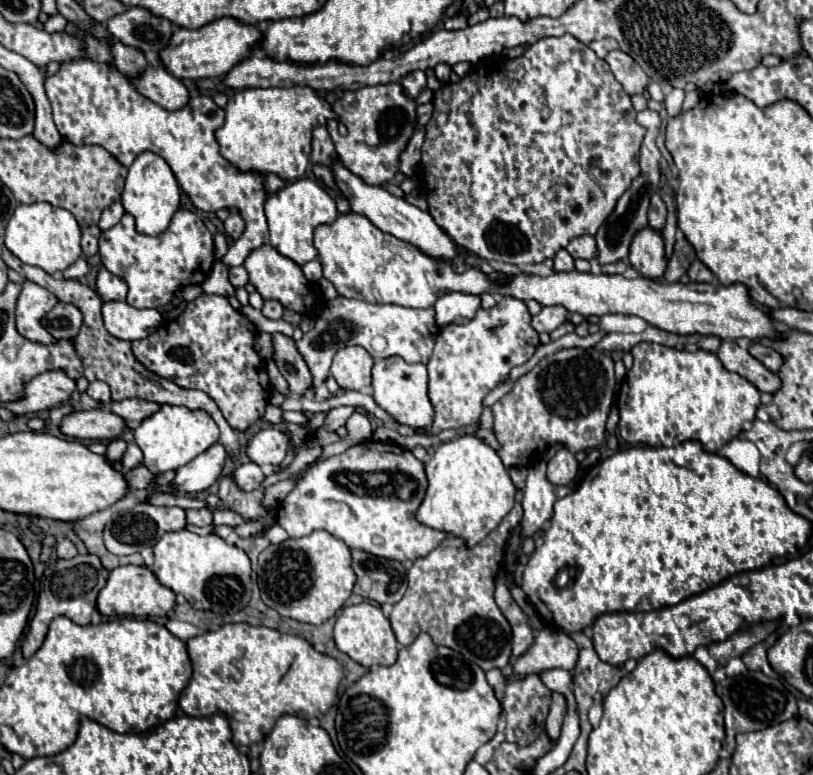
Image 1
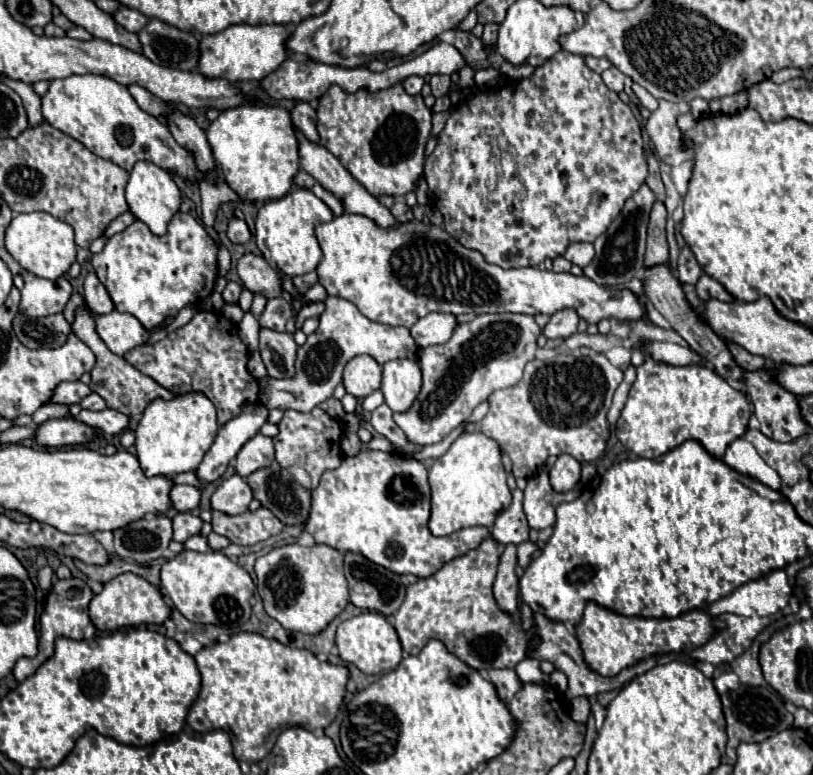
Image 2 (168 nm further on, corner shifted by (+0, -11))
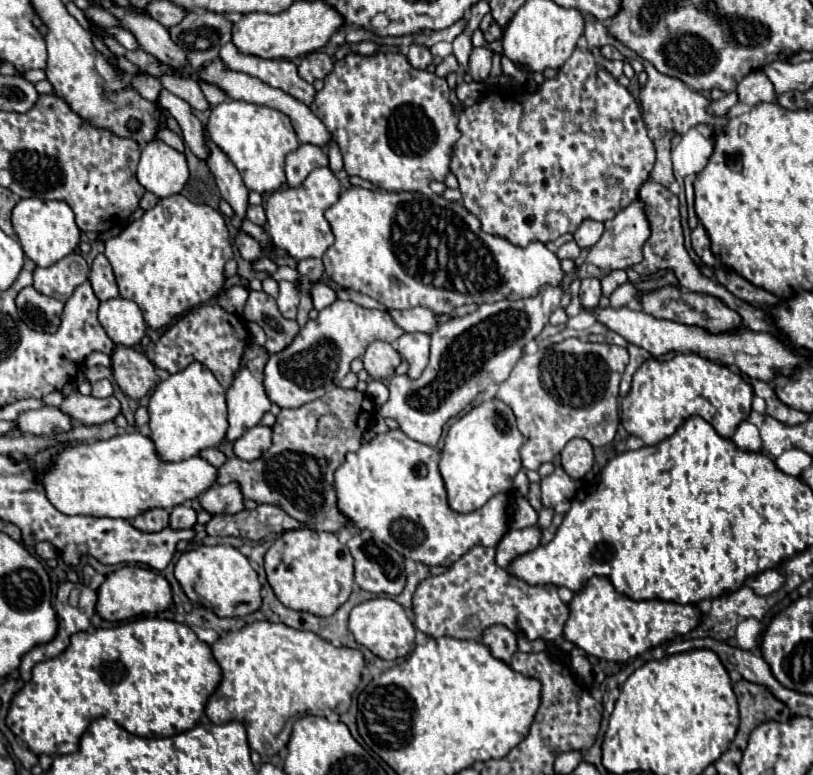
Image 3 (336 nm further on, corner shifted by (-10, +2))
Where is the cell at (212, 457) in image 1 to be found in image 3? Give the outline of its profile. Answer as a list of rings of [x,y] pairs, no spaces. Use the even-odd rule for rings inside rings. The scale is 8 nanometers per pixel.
[[[249,343],[243,351],[241,365],[235,371],[231,387],[227,389],[227,407],[229,407],[227,441],[235,441],[241,435],[245,435],[251,427],[255,427],[261,421],[263,413],[267,413],[269,407],[271,407],[271,401],[267,399],[267,395],[263,391],[263,367],[265,367],[267,359],[269,359],[269,353],[263,347],[255,345],[255,343]]]

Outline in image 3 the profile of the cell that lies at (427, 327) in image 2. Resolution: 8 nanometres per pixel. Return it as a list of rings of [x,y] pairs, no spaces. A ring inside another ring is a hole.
[[[413,307],[413,309],[405,309],[405,311],[389,309],[389,315],[393,317],[395,325],[407,333],[415,333],[415,331],[433,333],[437,329],[435,313],[427,311],[425,307]]]

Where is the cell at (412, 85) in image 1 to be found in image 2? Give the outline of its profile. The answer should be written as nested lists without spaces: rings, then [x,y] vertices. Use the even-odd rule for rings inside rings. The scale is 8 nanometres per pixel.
[[[409,76],[409,78],[403,82],[403,88],[405,88],[405,92],[407,92],[407,94],[417,96],[417,94],[421,94],[423,78],[421,78],[421,76]]]

